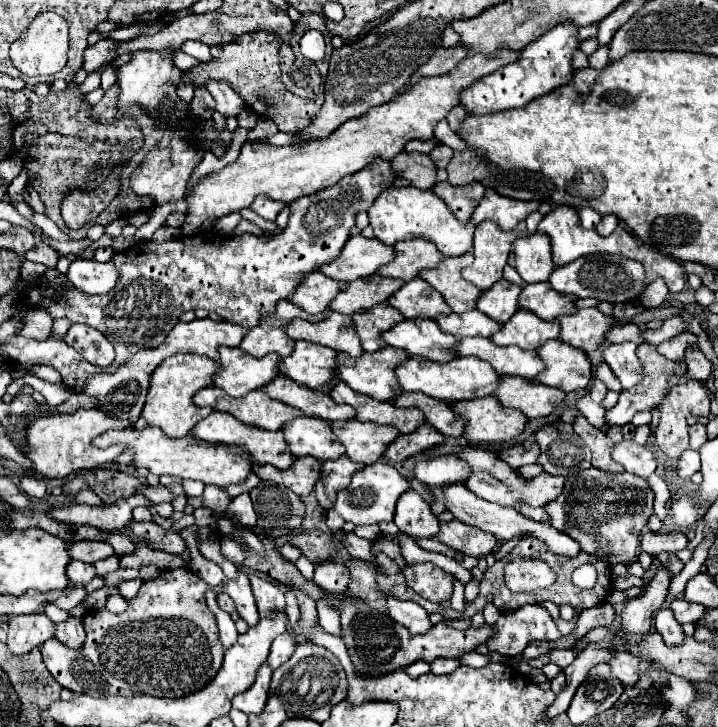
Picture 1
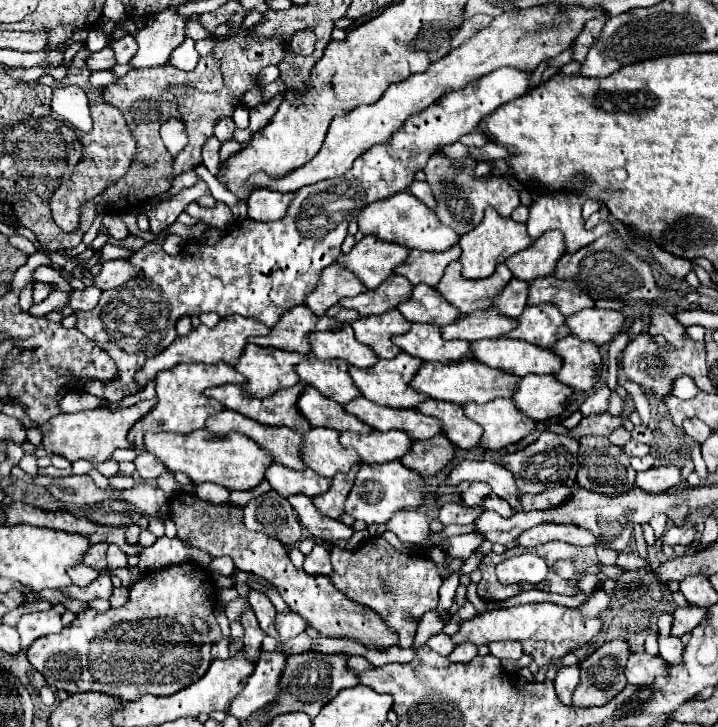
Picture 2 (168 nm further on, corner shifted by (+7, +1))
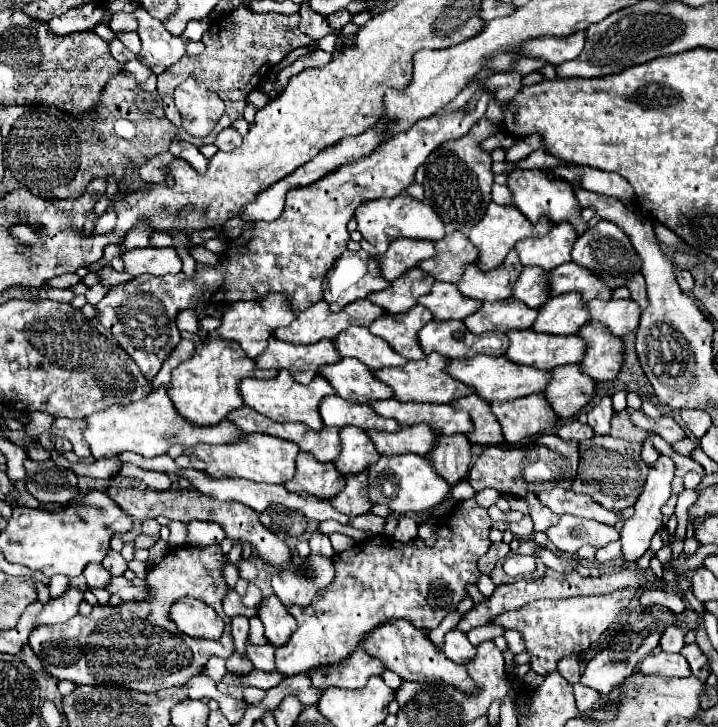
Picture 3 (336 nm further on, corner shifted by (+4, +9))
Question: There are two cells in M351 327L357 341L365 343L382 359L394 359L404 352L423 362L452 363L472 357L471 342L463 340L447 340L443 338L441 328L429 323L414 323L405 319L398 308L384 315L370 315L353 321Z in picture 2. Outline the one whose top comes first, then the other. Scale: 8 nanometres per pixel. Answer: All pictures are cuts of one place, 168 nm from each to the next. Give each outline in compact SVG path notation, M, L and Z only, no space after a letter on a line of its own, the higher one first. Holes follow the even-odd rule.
M398 308L384 315L370 315L353 321L351 327L357 341L365 343L382 359L394 359L401 353L400 347L394 345L392 336L408 332L412 322L405 319Z
M414 323L408 332L392 336L394 345L423 362L452 363L472 357L471 342L447 340L441 328L429 323Z

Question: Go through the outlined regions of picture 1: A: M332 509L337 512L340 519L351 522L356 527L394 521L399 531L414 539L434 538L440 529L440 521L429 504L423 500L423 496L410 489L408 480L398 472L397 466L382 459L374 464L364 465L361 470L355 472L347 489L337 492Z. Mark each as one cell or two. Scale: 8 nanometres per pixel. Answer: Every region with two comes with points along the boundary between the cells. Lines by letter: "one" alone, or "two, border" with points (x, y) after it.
A: two, border (409, 489), (396, 500), (394, 520)

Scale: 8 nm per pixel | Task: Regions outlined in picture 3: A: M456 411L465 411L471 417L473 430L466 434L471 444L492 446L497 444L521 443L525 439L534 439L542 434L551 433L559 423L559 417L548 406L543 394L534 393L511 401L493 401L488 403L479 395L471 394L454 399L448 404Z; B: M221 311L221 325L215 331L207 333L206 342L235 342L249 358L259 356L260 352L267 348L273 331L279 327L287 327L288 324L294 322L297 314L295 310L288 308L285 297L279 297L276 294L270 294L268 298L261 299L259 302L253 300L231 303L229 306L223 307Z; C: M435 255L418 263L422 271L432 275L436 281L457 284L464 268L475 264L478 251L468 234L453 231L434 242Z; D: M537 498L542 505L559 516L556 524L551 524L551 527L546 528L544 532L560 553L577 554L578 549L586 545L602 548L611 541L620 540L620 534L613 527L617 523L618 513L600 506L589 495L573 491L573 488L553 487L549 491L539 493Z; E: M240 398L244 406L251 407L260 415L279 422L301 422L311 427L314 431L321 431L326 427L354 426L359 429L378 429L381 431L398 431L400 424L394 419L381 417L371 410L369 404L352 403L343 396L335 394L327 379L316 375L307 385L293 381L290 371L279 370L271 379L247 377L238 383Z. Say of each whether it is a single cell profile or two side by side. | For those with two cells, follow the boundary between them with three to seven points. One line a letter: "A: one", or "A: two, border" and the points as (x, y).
A: two, border (490, 403), (491, 413), (499, 423), (505, 442)
B: one
C: one
D: two, border (559, 516), (563, 513), (574, 514), (612, 526)
E: two, border (334, 394), (326, 394), (319, 401), (318, 412), (324, 425)

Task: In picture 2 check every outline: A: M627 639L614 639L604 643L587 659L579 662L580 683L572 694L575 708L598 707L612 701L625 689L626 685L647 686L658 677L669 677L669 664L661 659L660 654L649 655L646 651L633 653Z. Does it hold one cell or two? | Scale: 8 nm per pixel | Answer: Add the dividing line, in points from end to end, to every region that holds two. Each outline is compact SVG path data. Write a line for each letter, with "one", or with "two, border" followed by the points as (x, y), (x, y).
A: two, border (633, 653), (627, 659), (623, 671), (625, 679), (629, 683)

